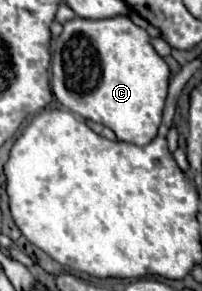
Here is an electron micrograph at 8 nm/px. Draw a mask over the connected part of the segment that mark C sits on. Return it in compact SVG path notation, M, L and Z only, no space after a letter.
M76 17L64 23L64 31L56 39L50 83L58 103L70 109L72 113L78 113L82 119L90 119L110 127L120 141L148 145L158 135L158 127L162 123L162 111L170 83L170 69L166 61L148 43L148 33L136 27L128 17L98 21Z

